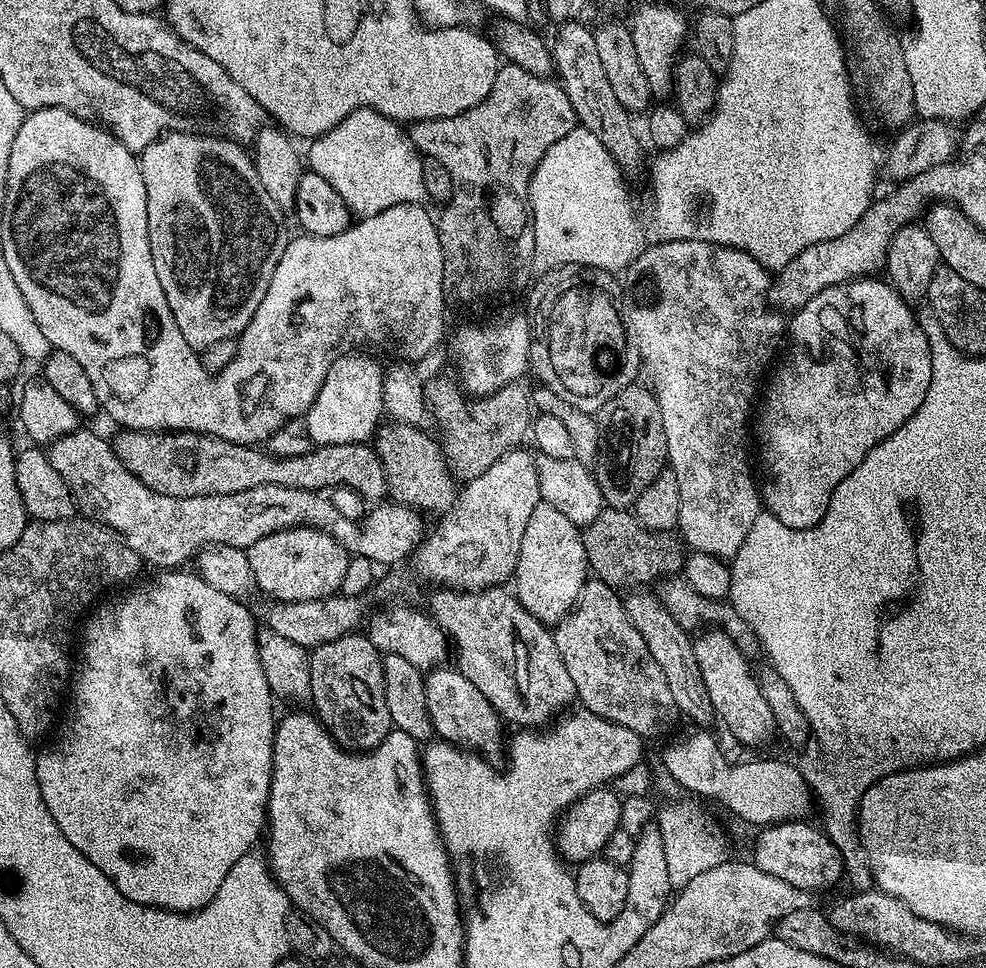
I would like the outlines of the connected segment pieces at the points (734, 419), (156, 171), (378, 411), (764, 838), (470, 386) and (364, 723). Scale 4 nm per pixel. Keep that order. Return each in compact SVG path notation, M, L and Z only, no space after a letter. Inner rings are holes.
M663 240L661 244L649 244L648 249L622 273L622 311L624 323L630 329L635 351L639 352L643 371L648 371L651 387L656 393L656 401L660 407L662 430L666 430L666 446L668 447L667 467L678 478L678 532L685 545L692 552L704 552L717 558L735 556L738 546L746 542L746 534L750 534L750 526L754 526L754 518L762 510L762 497L758 480L752 477L752 468L748 465L748 440L750 444L750 420L748 411L752 408L752 399L756 396L756 387L765 379L764 367L772 360L776 347L780 344L780 335L785 335L786 320L769 300L770 272L755 260L737 248L727 248L721 244L711 244L701 240Z
M166 132L154 142L150 142L150 146L146 146L146 150L139 153L138 159L142 182L146 186L150 258L154 258L154 270L158 273L158 282L162 282L166 303L170 305L170 314L174 314L174 322L178 322L178 330L182 330L182 338L186 338L186 342L190 342L190 346L197 350L205 350L222 339L236 340L240 333L246 330L250 318L254 318L254 310L258 310L258 302L266 298L266 286L270 286L270 278L278 266L278 258L282 258L288 245L290 233L284 229L285 213L266 194L249 149L243 144L226 140L223 136L203 136L201 132Z
M368 354L338 356L330 366L318 398L306 413L306 433L313 445L362 444L375 437L384 412L385 369L364 355Z
M799 819L786 820L783 824L770 824L759 829L760 837L756 840L756 845L752 848L752 856L750 856L751 863L758 866L758 870L762 870L766 874L774 874L774 878L782 878L782 882L790 882L790 886L794 886L798 890L806 890L813 894L819 894L823 888L832 888L836 883L841 883L844 868L843 868L843 858L845 853L841 852L838 846L834 846L834 842L830 842L830 838L825 834L823 827L817 826L816 828L812 824L804 824L808 822L801 822Z
M527 315L504 316L501 320L492 320L489 324L464 324L452 336L452 352L460 363L459 383L465 393L473 397L488 396L497 392L502 386L517 383L523 372L527 373L530 368L530 357L532 354L532 325Z
M349 634L311 649L308 669L310 704L316 707L314 715L344 751L370 752L393 731L390 710L386 710L384 661L367 635Z

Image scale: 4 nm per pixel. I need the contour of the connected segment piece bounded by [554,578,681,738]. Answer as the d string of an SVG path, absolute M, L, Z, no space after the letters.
M588 579L572 611L555 625L554 635L558 654L562 654L566 670L570 670L570 679L574 681L579 703L587 711L598 714L604 720L614 722L618 726L626 726L626 730L634 730L634 734L641 738L669 735L667 732L675 726L676 720L681 719L680 711L673 696L670 695L670 685L666 683L662 669L658 662L654 662L650 650L646 650L642 634L634 630L634 622L630 622L621 593L617 589L601 580Z

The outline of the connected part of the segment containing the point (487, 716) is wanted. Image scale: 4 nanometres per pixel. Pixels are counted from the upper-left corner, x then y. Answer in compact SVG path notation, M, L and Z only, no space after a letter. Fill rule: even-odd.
M441 666L431 669L425 675L424 685L432 731L441 741L471 750L485 758L493 758L492 756L498 755L503 748L505 751L505 725L494 706L486 702L485 696L478 690L478 686L474 686L474 682L470 682L470 678L463 676L455 667Z

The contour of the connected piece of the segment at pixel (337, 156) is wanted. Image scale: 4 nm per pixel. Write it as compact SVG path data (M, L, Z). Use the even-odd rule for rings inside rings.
M329 134L326 136L317 136L311 141L312 144L308 148L308 156L306 152L306 164L309 169L318 174L322 174L322 178L326 178L326 182L330 182L330 186L334 186L334 190L338 190L338 194L342 194L342 202L348 207L349 212L357 217L373 216L382 210L386 210L390 206L398 206L399 204L418 204L425 199L424 190L424 161L425 157L416 151L411 140L407 135L400 136L336 136L340 134Z

